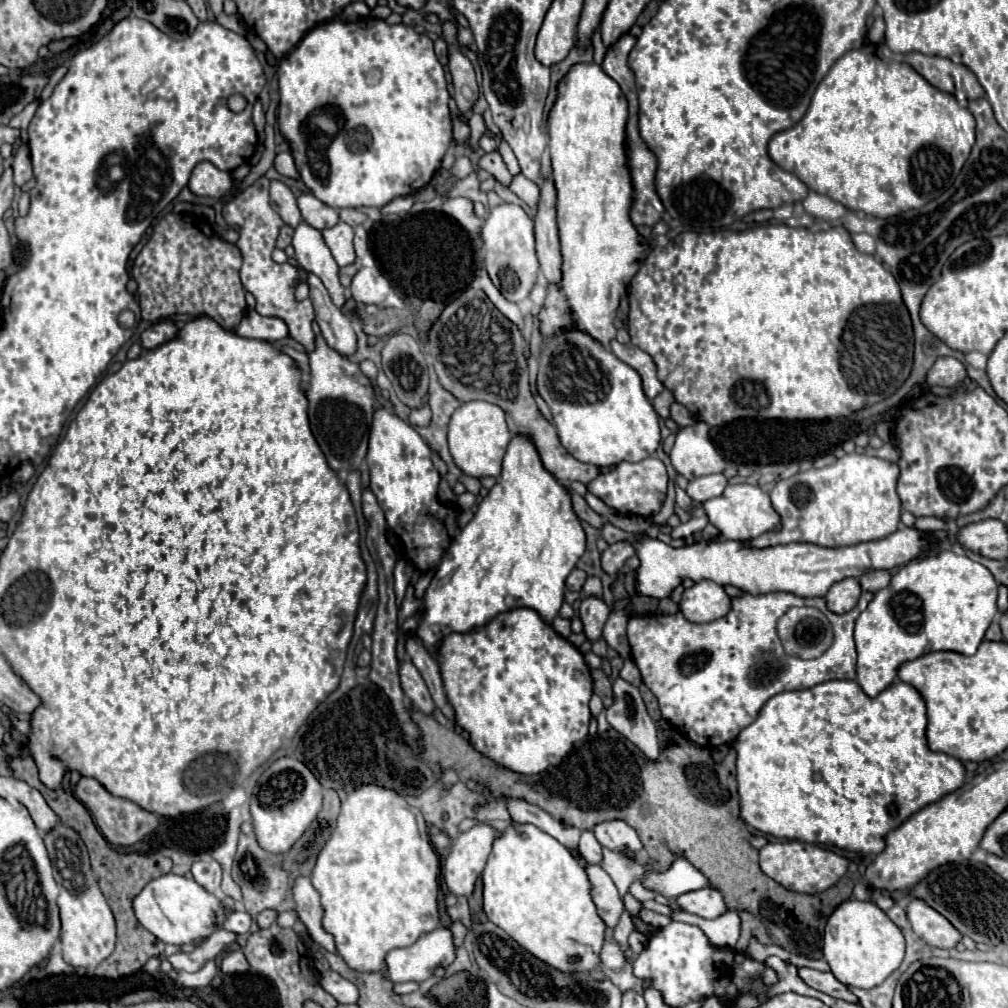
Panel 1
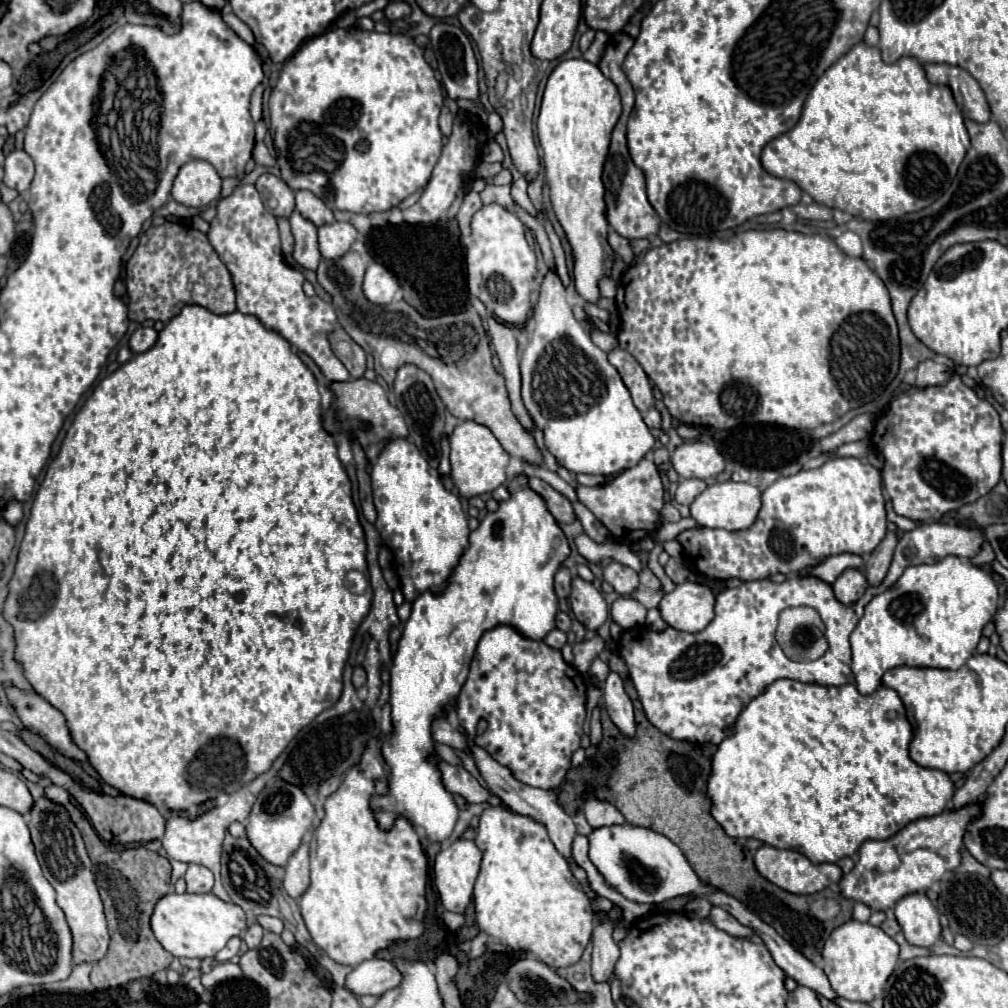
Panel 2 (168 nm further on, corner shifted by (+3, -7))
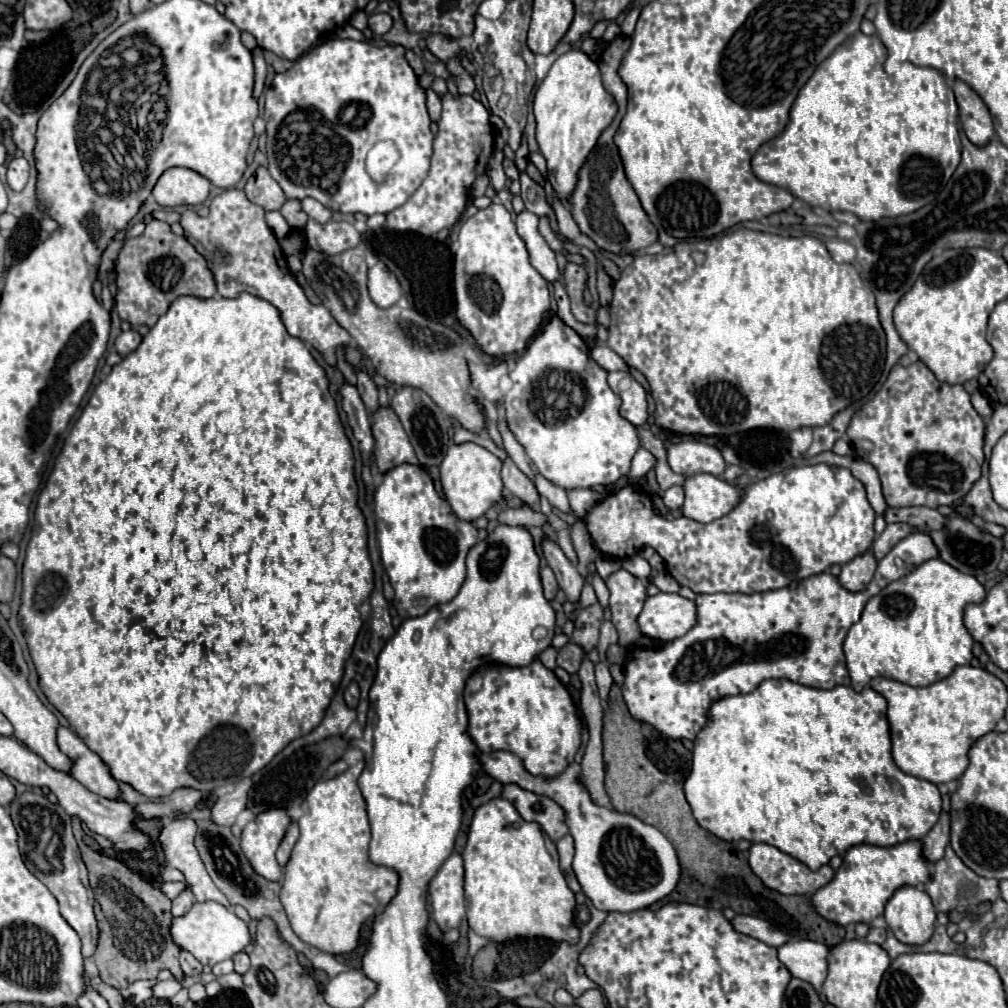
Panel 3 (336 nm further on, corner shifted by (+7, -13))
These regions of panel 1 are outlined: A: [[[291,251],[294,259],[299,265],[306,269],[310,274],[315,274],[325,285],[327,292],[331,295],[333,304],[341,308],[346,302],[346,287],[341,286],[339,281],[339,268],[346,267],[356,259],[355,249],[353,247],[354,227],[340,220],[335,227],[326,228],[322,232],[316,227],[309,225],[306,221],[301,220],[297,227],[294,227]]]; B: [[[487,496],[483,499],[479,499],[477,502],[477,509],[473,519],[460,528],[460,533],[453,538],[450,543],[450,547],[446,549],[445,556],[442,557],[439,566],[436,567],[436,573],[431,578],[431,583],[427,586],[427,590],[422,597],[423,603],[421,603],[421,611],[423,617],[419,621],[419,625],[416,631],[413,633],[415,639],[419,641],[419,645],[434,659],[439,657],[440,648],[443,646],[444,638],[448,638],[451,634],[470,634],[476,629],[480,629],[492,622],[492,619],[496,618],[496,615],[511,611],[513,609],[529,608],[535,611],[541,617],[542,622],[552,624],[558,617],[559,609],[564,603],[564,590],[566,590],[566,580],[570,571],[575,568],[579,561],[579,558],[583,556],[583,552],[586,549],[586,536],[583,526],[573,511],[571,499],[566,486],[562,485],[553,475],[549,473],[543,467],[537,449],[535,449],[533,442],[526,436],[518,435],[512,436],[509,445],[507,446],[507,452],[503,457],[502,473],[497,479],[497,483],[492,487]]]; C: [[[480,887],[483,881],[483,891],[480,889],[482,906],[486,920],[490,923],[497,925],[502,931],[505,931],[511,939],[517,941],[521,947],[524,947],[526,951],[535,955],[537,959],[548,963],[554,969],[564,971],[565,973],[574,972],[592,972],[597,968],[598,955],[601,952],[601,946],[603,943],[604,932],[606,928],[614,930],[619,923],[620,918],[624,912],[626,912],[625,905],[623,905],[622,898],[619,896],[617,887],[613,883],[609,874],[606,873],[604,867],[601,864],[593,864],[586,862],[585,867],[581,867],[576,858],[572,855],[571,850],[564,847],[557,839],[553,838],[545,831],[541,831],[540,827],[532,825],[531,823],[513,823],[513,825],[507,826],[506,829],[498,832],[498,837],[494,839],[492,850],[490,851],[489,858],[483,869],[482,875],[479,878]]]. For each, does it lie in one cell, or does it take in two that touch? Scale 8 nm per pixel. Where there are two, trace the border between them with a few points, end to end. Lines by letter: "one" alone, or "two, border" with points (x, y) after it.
A: two, border (322, 232), (322, 239), (339, 267)
B: one
C: two, border (584, 867), (583, 870), (588, 881), (590, 898), (596, 908), (596, 913), (606, 927)

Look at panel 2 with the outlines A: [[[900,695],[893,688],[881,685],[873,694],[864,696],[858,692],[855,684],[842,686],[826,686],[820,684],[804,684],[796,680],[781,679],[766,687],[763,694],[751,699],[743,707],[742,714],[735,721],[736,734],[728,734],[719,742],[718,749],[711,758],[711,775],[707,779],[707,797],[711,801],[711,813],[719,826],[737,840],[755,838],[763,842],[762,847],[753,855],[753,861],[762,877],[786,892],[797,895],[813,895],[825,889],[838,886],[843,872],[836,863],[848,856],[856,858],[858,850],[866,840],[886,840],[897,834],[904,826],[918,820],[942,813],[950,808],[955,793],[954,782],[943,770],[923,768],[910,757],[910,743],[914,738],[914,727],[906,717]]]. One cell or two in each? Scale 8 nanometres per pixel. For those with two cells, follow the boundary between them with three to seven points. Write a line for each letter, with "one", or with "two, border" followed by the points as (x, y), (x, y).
A: two, border (763, 844), (766, 843), (779, 848), (799, 851), (814, 863), (835, 863)

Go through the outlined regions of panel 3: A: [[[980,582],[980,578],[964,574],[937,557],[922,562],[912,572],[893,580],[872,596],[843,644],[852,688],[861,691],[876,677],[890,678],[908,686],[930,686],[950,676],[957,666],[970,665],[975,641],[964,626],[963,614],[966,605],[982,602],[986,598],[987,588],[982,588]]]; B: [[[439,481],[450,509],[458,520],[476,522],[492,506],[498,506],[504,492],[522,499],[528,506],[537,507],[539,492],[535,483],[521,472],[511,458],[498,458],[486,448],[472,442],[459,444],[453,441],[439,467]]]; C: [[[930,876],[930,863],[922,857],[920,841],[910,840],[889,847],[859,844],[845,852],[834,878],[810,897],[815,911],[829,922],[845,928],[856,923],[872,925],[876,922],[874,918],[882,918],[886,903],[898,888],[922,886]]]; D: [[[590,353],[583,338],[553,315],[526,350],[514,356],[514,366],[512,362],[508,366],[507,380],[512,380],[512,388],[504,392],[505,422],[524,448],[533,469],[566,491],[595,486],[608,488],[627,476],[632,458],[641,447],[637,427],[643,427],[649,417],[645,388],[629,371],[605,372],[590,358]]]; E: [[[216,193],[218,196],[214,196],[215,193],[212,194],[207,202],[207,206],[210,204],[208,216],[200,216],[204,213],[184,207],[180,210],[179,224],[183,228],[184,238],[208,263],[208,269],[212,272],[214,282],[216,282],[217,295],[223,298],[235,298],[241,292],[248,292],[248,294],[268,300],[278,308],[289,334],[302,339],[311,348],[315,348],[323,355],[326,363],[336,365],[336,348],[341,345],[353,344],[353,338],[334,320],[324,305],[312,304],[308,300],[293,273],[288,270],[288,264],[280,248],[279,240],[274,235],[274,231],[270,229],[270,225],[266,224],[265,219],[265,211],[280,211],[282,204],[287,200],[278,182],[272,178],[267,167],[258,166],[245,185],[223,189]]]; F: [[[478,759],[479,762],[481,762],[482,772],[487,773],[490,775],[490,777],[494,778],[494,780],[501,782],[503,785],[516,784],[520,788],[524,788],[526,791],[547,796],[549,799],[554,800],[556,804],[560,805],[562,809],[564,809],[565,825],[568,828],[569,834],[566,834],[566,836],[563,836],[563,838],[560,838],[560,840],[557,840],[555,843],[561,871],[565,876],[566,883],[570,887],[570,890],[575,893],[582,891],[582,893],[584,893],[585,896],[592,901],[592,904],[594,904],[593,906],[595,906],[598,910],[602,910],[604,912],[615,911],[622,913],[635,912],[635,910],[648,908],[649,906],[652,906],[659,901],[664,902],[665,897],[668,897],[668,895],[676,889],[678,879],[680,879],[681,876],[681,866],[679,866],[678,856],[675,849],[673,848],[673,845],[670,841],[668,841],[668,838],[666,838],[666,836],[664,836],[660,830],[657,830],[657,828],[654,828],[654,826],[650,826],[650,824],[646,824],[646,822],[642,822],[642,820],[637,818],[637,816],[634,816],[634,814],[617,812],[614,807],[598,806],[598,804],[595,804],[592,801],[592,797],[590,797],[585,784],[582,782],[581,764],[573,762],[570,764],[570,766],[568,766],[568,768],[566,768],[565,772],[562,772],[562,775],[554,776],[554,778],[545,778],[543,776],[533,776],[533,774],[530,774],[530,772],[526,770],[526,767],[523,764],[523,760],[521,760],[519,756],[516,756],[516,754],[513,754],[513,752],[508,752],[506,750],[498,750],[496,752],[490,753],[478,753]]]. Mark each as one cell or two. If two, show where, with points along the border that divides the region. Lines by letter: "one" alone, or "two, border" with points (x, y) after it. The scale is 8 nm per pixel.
A: one
B: two, border (503, 459), (500, 477), (504, 491)
C: one
D: two, border (608, 373), (606, 377), (607, 385), (620, 399), (619, 413), (636, 427)
E: two, border (241, 187), (245, 195), (264, 211)
F: two, border (569, 832), (574, 848), (571, 869), (581, 890)

